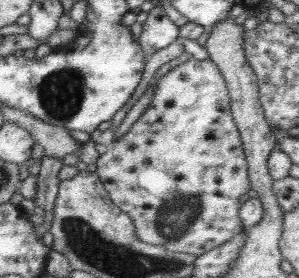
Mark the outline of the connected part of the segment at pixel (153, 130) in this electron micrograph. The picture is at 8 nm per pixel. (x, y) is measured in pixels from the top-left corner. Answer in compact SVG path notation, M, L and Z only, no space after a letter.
M191 58L189 61L170 69L164 76L157 80L157 86L152 99L144 113L134 122L134 125L114 142L114 145L105 153L100 154L95 173L100 178L110 199L116 207L119 207L132 220L136 235L144 242L153 246L164 246L168 251L192 254L196 257L208 253L211 249L230 241L232 237L241 233L244 229L239 216L241 206L240 197L250 191L248 164L243 152L243 145L237 125L231 114L231 97L224 76L221 75L218 66L209 58L197 61Z

